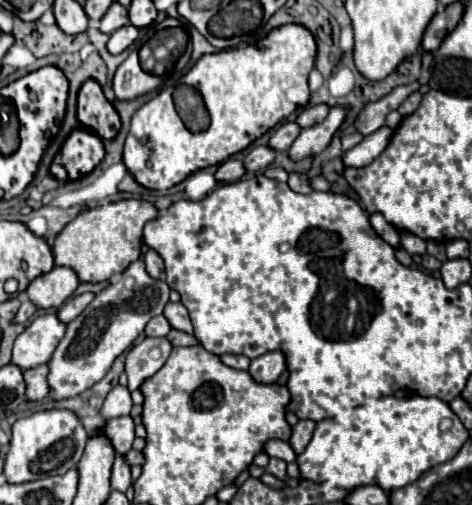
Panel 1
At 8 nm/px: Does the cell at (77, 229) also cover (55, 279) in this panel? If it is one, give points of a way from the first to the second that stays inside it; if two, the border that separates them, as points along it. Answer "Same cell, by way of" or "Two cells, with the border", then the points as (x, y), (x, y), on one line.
Two cells, with the border (55, 266), (65, 266), (68, 268), (72, 268), (72, 270), (74, 270), (74, 272), (76, 272), (76, 274), (78, 275), (78, 280), (81, 283)

